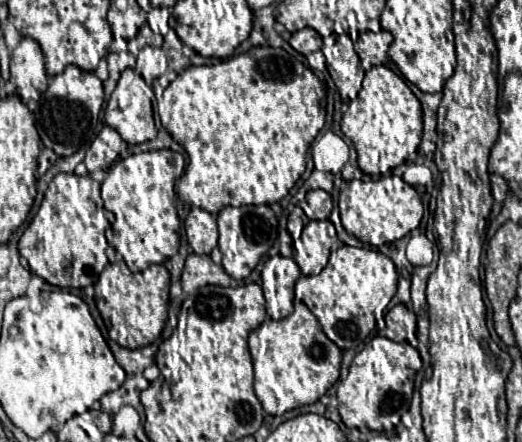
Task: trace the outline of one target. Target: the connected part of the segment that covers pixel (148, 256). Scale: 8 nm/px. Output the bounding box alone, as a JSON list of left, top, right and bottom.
[101,150,185,272]

